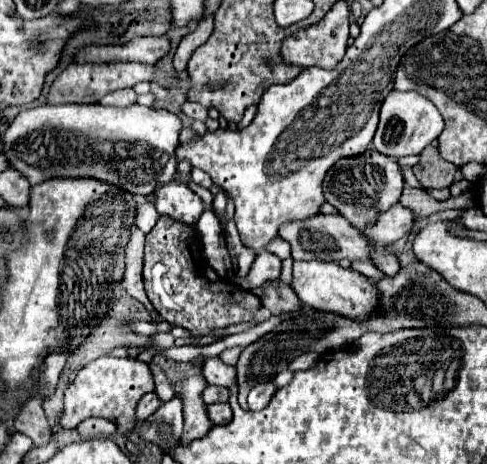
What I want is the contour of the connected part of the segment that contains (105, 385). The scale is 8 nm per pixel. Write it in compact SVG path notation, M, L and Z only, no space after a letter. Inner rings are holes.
M111 354L101 356L97 360L91 360L83 370L79 370L77 378L67 386L63 398L63 412L59 416L59 426L71 430L77 428L83 420L97 416L117 424L117 428L127 430L127 434L131 434L137 424L135 408L143 398L143 394L153 390L155 382L147 362L133 358L117 358Z

